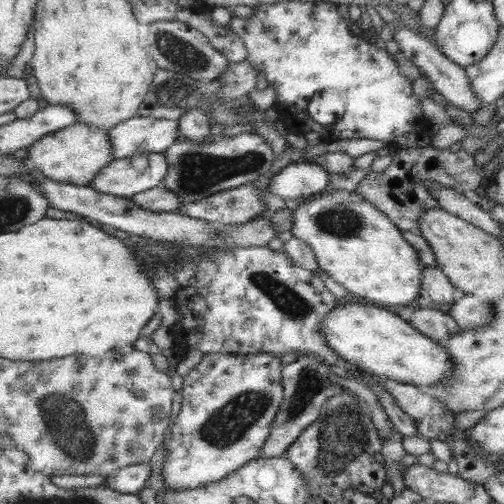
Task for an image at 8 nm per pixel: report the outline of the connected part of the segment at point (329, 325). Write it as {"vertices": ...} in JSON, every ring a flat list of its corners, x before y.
{"vertices":[[351,299,338,302,321,320,325,343,347,363,369,374,413,386,438,386,453,374,447,349,421,334,409,321,382,306,361,304]]}

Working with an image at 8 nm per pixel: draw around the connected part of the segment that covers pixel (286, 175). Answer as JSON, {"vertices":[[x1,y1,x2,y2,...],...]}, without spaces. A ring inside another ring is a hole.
{"vertices":[[313,162,289,163,269,180,268,190,273,196,286,198,309,197,328,189,327,171]]}

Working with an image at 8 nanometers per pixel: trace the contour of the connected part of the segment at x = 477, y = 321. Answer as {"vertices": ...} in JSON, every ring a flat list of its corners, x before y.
{"vertices":[[464,294,449,306,447,314,453,317,457,326,463,330,483,328,493,320,493,307,489,303,479,300,477,297]]}

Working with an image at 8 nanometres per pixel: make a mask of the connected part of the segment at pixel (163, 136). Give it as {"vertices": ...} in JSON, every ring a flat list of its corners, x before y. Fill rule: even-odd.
{"vertices":[[134,117,109,130,115,158,132,157,137,153,165,153,180,140,180,122,151,117]]}

